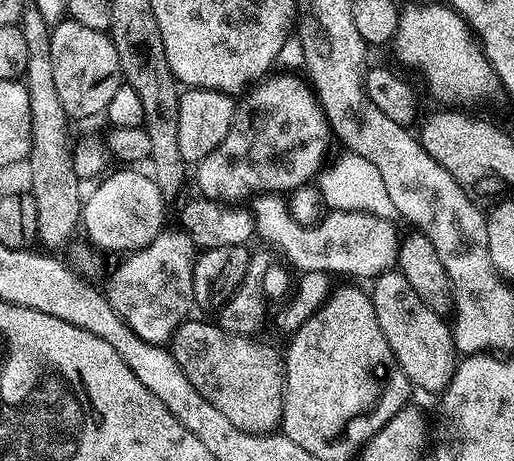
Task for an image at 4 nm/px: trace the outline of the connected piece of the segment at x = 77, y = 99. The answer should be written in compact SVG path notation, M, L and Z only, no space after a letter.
M66 17L61 23L51 28L49 41L55 88L69 120L92 119L95 115L103 116L108 110L110 100L114 98L114 92L122 85L118 49L112 43L110 34L98 29L90 29L90 25L82 25Z

